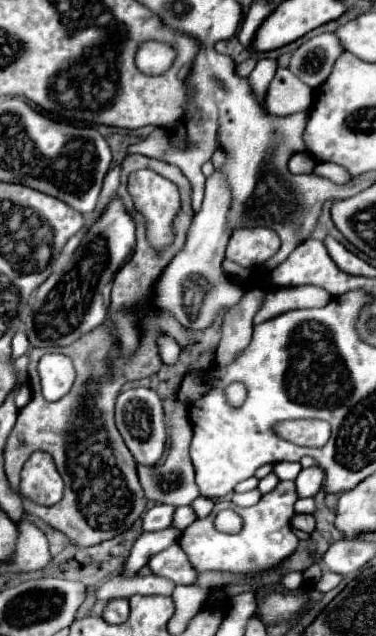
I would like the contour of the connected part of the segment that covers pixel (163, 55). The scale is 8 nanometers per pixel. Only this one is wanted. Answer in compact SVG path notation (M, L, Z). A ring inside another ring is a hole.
M144 42L136 54L136 66L144 74L162 74L174 62L176 52L162 42Z

